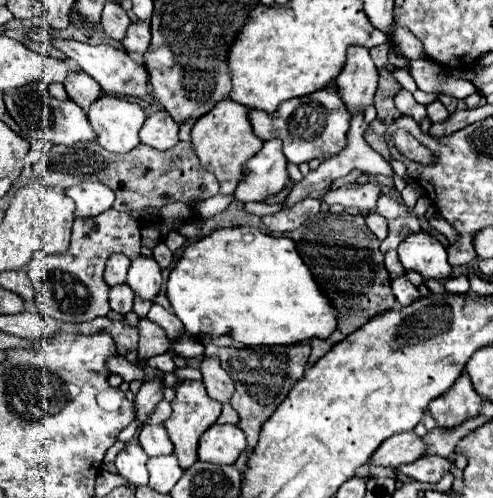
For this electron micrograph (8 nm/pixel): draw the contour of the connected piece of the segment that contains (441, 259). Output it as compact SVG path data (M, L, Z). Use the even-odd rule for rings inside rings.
M425 232L411 234L399 244L399 260L405 270L419 272L425 280L447 280L453 274L445 246Z

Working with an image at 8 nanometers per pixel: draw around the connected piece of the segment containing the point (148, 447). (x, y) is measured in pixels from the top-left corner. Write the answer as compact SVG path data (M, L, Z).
M159 424L159 426L143 426L139 430L139 444L145 450L147 456L163 456L163 454L171 454L173 452L173 444L167 436L167 430Z

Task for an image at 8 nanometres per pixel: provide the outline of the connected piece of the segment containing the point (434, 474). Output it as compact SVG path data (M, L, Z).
M423 456L413 464L401 464L401 468L397 470L407 478L413 478L419 482L437 482L445 472L449 472L449 468L451 468L451 462L447 458Z

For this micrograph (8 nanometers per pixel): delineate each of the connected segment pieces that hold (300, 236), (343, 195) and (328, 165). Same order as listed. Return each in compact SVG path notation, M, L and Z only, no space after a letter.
M317 214L301 228L291 232L297 252L313 272L321 290L333 300L339 310L339 320L349 320L349 334L361 328L375 314L395 308L391 280L383 264L383 254L373 232L369 232L363 216L353 214Z
M367 182L367 184L345 184L337 190L329 190L323 200L327 204L343 204L345 208L363 208L373 210L377 204L377 198L381 196L381 186Z
M361 112L361 116L353 116L351 128L349 128L349 136L347 136L347 146L345 146L337 156L327 158L325 162L321 162L321 166L319 166L317 170L311 170L301 182L297 182L297 184L291 188L291 192L289 192L287 200L285 200L285 206L293 206L295 202L301 202L303 198L307 198L309 194L313 194L313 192L317 192L317 190L327 190L333 180L337 180L337 178L341 178L341 176L347 176L351 170L361 170L361 172L369 172L369 174L387 174L387 176L393 176L393 170L391 170L389 162L387 162L379 152L375 152L375 150L367 144L367 140L365 140L365 130L367 130L367 126L369 126L369 124L365 122L363 112Z

